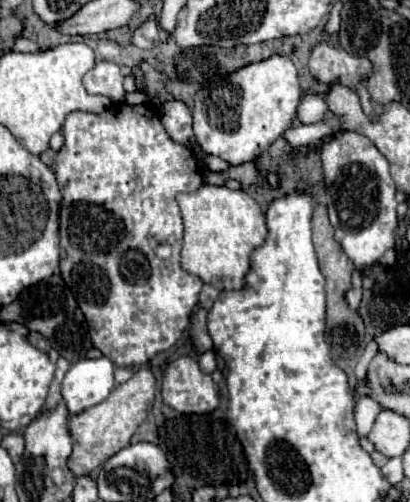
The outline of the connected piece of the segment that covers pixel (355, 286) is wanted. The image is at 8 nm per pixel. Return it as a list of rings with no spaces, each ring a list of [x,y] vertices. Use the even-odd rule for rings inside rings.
[[[354,272],[354,276],[352,276],[352,288],[350,288],[350,292],[346,294],[346,298],[348,298],[350,308],[356,310],[356,308],[360,306],[362,299],[362,278],[360,278],[358,272]]]

